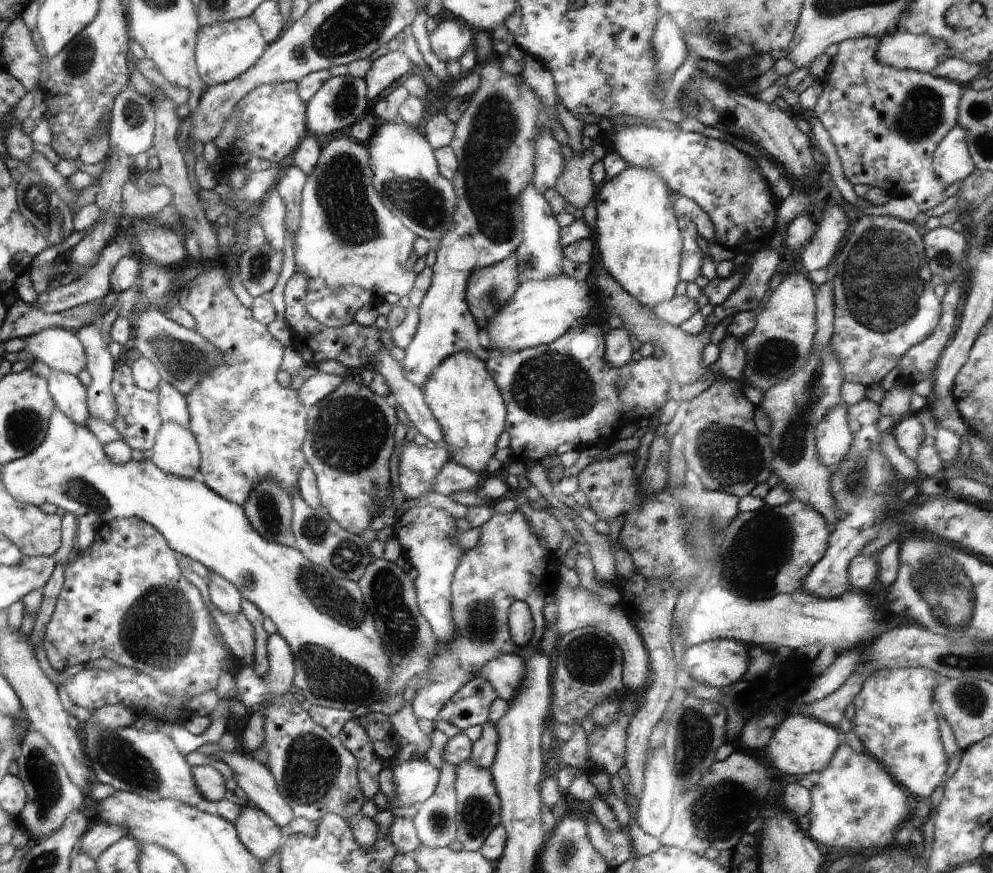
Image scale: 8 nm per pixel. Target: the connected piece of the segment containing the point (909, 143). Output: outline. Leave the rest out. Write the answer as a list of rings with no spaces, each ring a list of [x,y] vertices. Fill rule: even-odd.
[[[864,35],[862,38],[843,40],[839,44],[838,52],[831,60],[830,69],[826,74],[828,82],[826,82],[822,94],[818,97],[814,111],[830,135],[832,144],[834,144],[834,148],[836,148],[836,154],[838,154],[838,158],[840,158],[844,177],[846,177],[846,180],[848,180],[850,184],[853,184],[853,186],[856,186],[856,184],[867,184],[869,187],[878,186],[878,188],[882,188],[882,192],[888,192],[891,197],[908,196],[918,204],[920,212],[926,211],[944,201],[942,194],[944,194],[946,186],[940,182],[940,179],[934,172],[932,155],[938,144],[940,144],[940,141],[958,122],[959,102],[963,93],[962,86],[951,80],[935,77],[932,73],[918,72],[914,69],[897,69],[883,65],[877,59],[879,39],[879,37]]]

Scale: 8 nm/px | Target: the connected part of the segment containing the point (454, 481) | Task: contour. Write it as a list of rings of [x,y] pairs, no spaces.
[[[448,460],[435,476],[433,490],[448,496],[458,490],[476,490],[475,486],[479,487],[481,482],[479,474],[454,460]]]

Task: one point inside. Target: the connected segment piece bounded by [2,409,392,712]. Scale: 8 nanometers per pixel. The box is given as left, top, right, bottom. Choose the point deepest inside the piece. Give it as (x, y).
(340, 660)

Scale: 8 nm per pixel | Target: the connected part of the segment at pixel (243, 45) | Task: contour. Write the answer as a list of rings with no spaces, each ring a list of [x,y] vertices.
[[[254,17],[209,24],[200,28],[195,44],[198,72],[207,85],[228,83],[248,71],[267,47]]]

